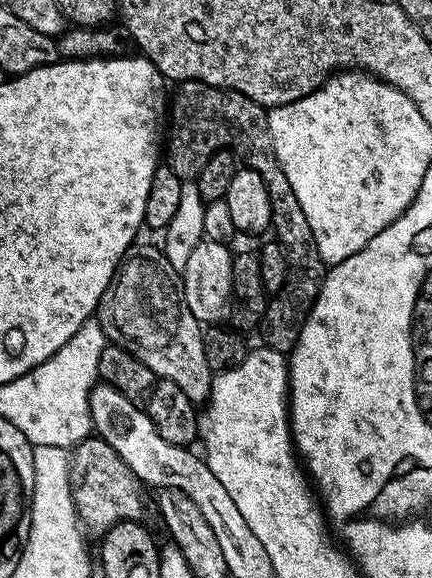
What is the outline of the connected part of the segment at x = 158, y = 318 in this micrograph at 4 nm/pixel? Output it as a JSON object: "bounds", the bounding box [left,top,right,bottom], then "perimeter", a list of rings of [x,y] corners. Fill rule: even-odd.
{"bounds":[96,244,212,404],"perimeter":[[[135,244],[127,248],[96,314],[107,339],[129,343],[130,353],[137,354],[159,379],[172,380],[184,391],[184,396],[196,404],[209,399],[212,371],[208,368],[208,360],[204,360],[203,327],[196,316],[188,312],[181,273],[172,268],[157,245]]]}

